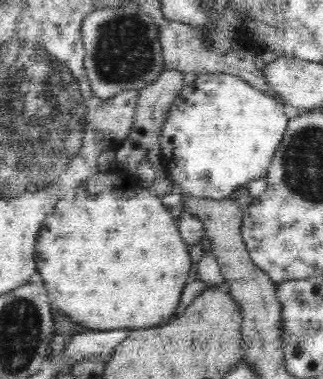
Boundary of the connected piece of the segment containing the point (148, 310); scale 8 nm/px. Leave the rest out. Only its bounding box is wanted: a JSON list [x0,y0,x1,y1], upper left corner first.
[35,174,194,331]

